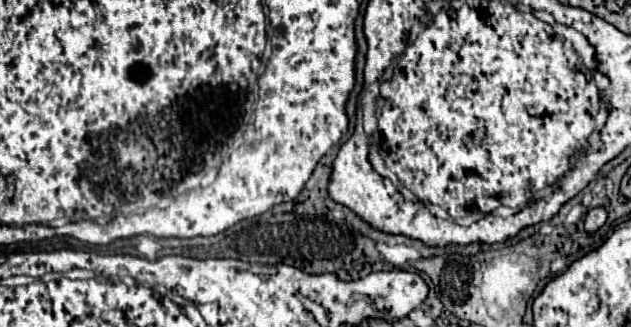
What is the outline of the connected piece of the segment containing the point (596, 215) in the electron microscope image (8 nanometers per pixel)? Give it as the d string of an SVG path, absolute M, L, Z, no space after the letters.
M602 205L590 209L590 211L586 213L586 217L584 217L584 229L586 229L588 233L594 233L596 229L600 229L600 227L604 225L606 217L608 217L608 213L606 213L606 209L604 209Z

